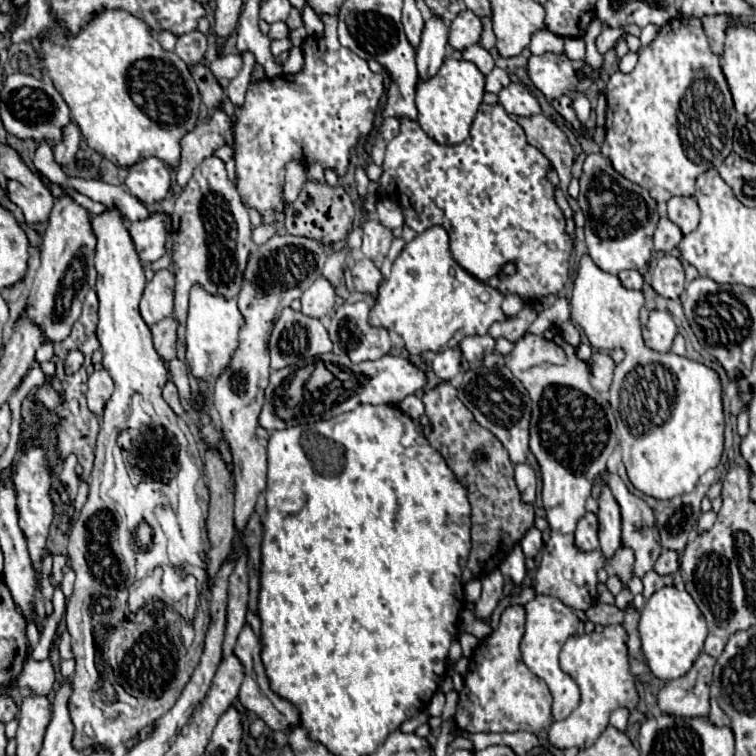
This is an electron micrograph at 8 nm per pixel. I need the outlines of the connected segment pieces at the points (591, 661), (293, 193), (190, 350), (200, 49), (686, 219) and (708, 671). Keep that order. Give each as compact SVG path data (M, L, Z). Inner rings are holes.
M609 625L603 633L587 633L583 637L571 637L561 649L561 669L567 671L581 689L581 701L573 713L561 721L553 721L549 727L549 741L559 749L579 747L587 749L597 741L603 729L609 725L611 711L619 707L635 709L639 695L635 689L635 677L629 671L625 629L623 625Z
M287 161L285 163L285 185L283 185L283 199L285 201L293 201L301 189L301 185L305 183L305 167L301 165L301 161Z
M195 285L189 295L189 313L185 325L187 325L187 361L191 373L197 379L205 379L207 375L219 377L237 349L237 335L243 325L237 301L217 297L217 293L209 293L201 289L201 285Z
M193 31L193 33L185 33L181 37L177 37L177 47L175 47L175 53L187 63L187 65L193 65L193 63L201 63L203 61L203 55L205 55L205 49L207 49L207 37L201 33L201 31Z
M671 197L667 209L667 217L683 231L683 235L699 225L699 205L695 197Z
M701 653L689 673L667 681L657 693L657 707L661 713L669 713L673 717L707 717L713 667L715 659L707 653Z

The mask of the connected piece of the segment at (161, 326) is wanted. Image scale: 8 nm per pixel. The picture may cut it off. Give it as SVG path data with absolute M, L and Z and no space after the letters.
M165 317L157 325L151 327L153 333L153 345L163 361L171 361L175 357L175 341L177 341L177 321L173 317Z

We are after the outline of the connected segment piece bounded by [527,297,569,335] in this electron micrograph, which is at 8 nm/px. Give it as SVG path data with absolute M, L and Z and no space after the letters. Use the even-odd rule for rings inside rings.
M563 297L563 299L557 299L555 305L540 311L527 333L541 335L547 329L561 327L565 321L569 321L569 301Z

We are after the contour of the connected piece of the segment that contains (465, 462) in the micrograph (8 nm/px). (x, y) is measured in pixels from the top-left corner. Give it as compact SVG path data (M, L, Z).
M445 381L425 391L421 401L425 405L425 415L433 425L429 443L441 453L457 481L467 487L471 503L471 553L463 571L463 583L467 583L469 579L489 575L501 565L501 561L511 553L511 547L515 547L525 531L533 527L533 505L521 501L519 489L513 481L513 463L509 461L503 445L491 431L483 429L473 419L471 411L457 399L457 389L451 383Z

